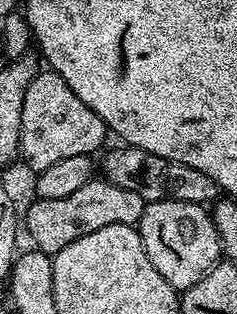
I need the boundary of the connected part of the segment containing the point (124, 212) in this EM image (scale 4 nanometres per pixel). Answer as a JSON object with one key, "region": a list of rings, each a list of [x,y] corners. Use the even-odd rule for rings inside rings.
{"region":[[[93,180],[85,184],[85,188],[77,188],[77,192],[61,200],[35,198],[27,210],[30,245],[42,254],[54,256],[61,252],[61,248],[65,248],[65,244],[73,244],[73,240],[81,240],[81,236],[89,236],[89,232],[109,228],[109,224],[138,227],[144,205],[137,192],[129,192],[129,188],[117,188],[117,184],[106,180]]]}

